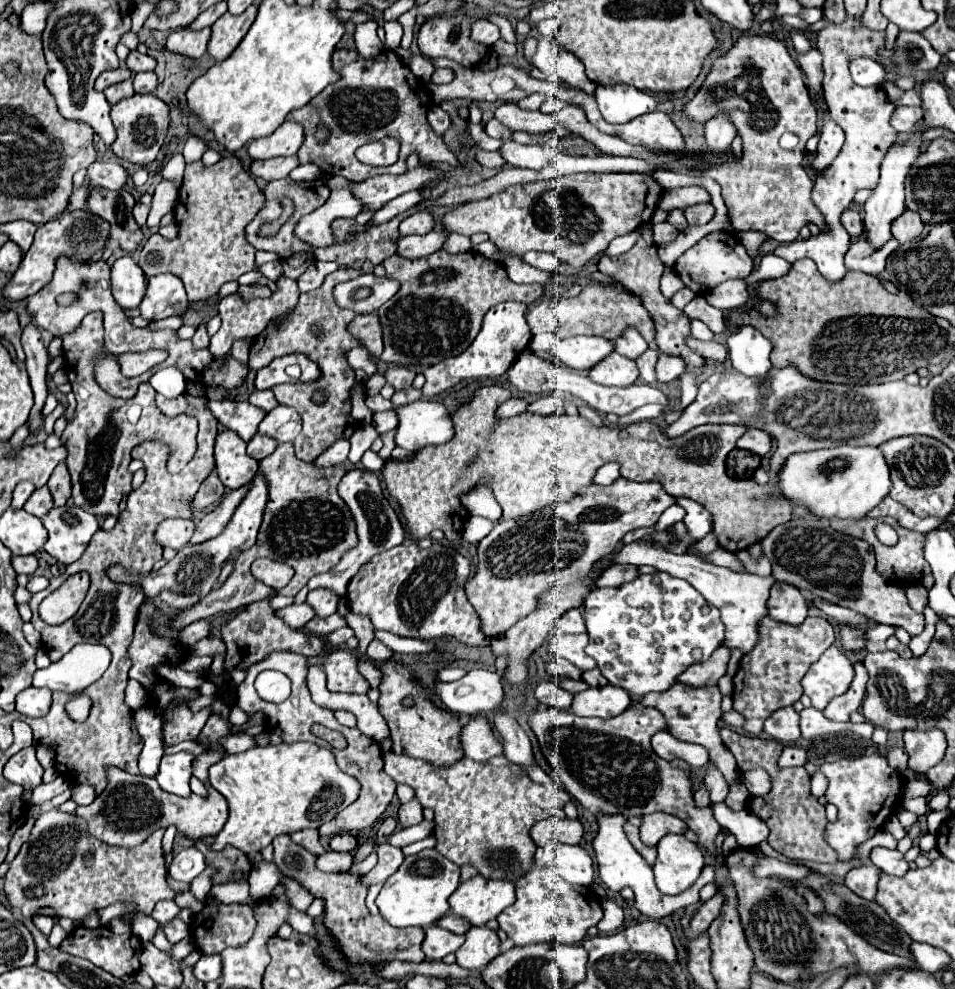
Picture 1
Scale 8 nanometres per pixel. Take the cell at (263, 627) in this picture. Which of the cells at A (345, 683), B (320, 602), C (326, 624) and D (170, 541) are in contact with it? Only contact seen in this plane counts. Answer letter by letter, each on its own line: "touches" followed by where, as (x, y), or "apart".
A: touches (315, 655)
B: apart
C: touches (311, 633)
D: apart

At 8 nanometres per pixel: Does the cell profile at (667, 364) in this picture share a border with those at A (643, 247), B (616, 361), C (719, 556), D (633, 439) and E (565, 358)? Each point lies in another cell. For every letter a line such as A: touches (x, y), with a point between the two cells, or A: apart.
A: touches (677, 355)
B: apart
C: apart
D: apart
E: apart

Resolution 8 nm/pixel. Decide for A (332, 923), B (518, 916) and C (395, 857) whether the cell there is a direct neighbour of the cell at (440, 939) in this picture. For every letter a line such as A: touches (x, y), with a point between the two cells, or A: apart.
A: touches (421, 944)
B: apart
C: apart

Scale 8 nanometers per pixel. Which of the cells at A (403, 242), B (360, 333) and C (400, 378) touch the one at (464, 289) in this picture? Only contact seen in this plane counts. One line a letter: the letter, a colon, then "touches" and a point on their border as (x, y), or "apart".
A: touches (417, 258)
B: touches (381, 333)
C: touches (401, 365)

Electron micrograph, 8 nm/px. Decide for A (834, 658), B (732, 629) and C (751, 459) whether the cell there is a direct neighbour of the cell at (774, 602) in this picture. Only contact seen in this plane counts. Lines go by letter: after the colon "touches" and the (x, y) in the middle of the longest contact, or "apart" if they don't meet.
A: apart
B: touches (768, 598)
C: apart

